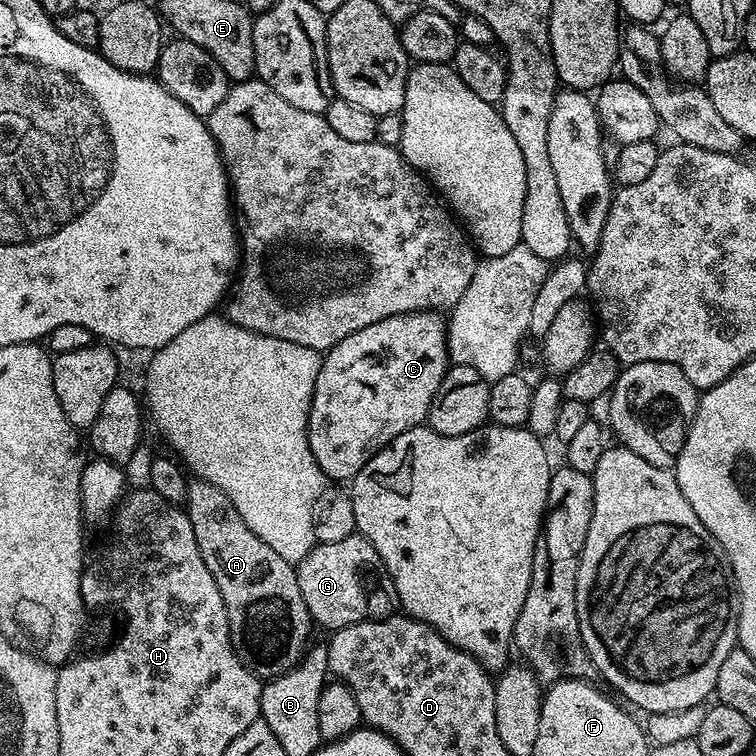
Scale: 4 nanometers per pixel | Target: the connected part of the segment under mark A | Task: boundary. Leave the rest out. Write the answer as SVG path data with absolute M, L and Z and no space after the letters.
M188 481L186 511L194 526L198 554L206 562L206 570L214 574L222 602L226 606L226 622L233 650L246 668L261 678L280 676L300 663L310 647L308 635L314 631L312 616L302 602L296 569L281 558L234 510L234 502L210 482Z

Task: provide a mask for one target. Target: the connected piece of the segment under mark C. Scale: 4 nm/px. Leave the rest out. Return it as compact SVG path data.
M436 310L431 312L407 312L404 315L382 318L382 322L374 322L374 326L366 326L362 330L350 334L350 338L342 338L342 342L338 342L334 347L323 353L320 369L318 370L318 382L314 386L314 398L308 415L308 445L318 462L318 466L324 471L325 477L329 481L352 481L360 473L362 466L366 466L366 462L370 462L370 458L374 458L374 454L378 454L394 438L398 438L398 434L406 434L406 430L421 427L427 421L430 402L434 402L434 394L438 394L438 386L444 375L447 374L449 367L446 320Z

